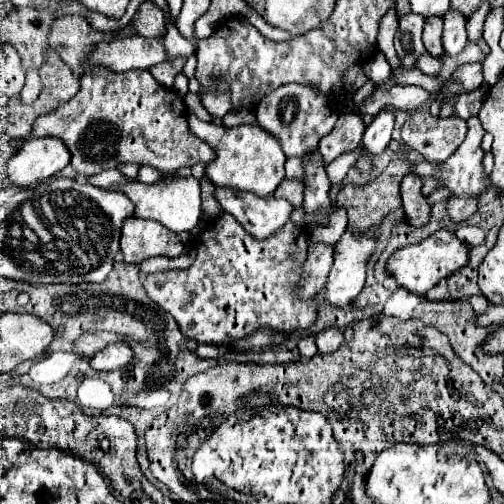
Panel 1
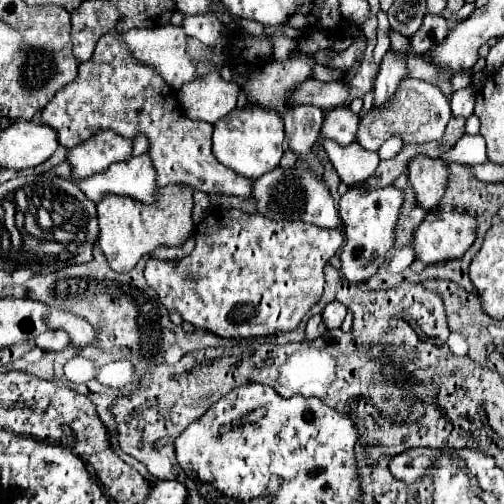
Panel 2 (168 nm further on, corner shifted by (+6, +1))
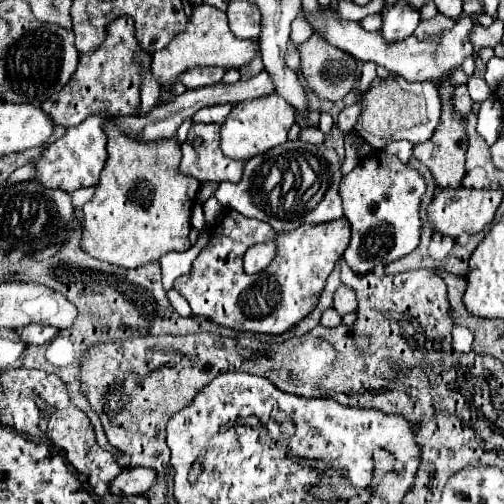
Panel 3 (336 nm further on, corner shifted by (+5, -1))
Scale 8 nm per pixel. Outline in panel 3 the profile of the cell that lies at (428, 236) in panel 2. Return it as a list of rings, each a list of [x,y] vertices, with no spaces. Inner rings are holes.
[[[445,188],[441,192],[437,192],[433,204],[429,206],[429,220],[433,222],[433,230],[441,232],[445,236],[451,238],[461,238],[463,234],[475,234],[479,230],[483,230],[487,224],[491,224],[497,206],[501,204],[501,196],[503,190],[491,190],[491,188],[483,188],[483,190],[475,190],[475,188]]]

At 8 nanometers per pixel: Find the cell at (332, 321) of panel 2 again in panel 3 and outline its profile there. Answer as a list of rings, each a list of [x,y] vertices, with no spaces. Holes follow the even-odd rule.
[[[341,284],[337,290],[335,290],[335,310],[345,316],[349,312],[355,312],[357,310],[357,298],[355,298],[355,290],[351,290],[349,286]]]

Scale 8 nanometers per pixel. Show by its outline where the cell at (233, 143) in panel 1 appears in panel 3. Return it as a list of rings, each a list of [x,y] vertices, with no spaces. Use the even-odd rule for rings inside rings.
[[[277,92],[253,100],[243,100],[233,106],[231,114],[225,118],[221,126],[221,150],[229,158],[245,162],[255,154],[265,154],[273,146],[283,144],[293,124],[295,124],[295,108]]]

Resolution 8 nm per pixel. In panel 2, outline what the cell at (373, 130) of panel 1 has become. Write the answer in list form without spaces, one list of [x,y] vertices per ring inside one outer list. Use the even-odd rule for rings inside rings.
[[[388,50],[382,64],[380,72],[374,82],[374,106],[382,108],[398,90],[400,80],[406,76],[406,66],[404,66],[404,54],[396,50]]]

